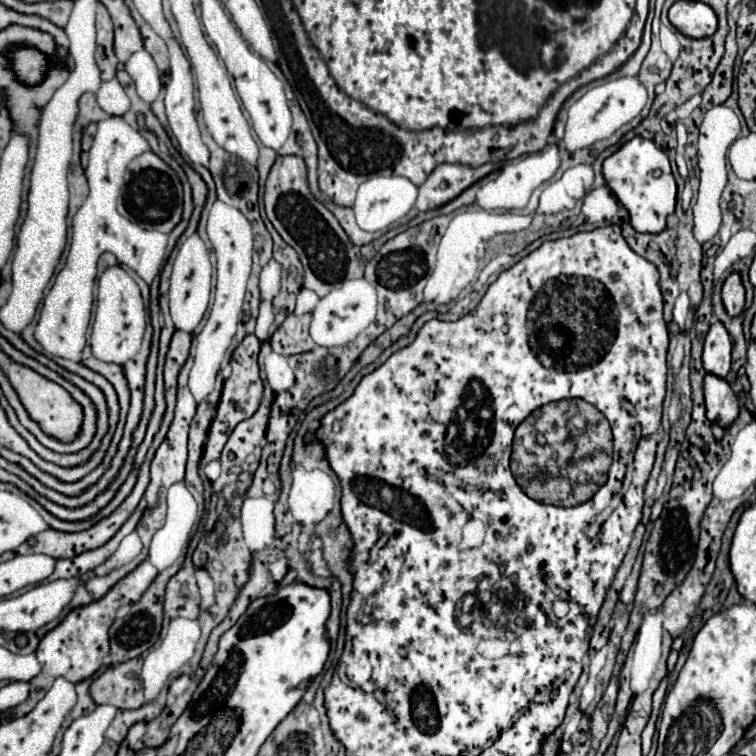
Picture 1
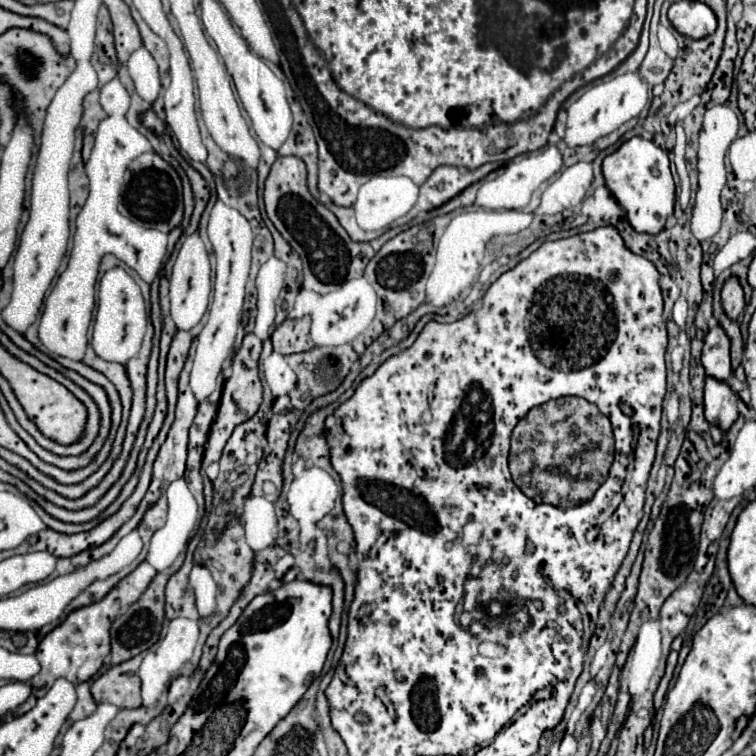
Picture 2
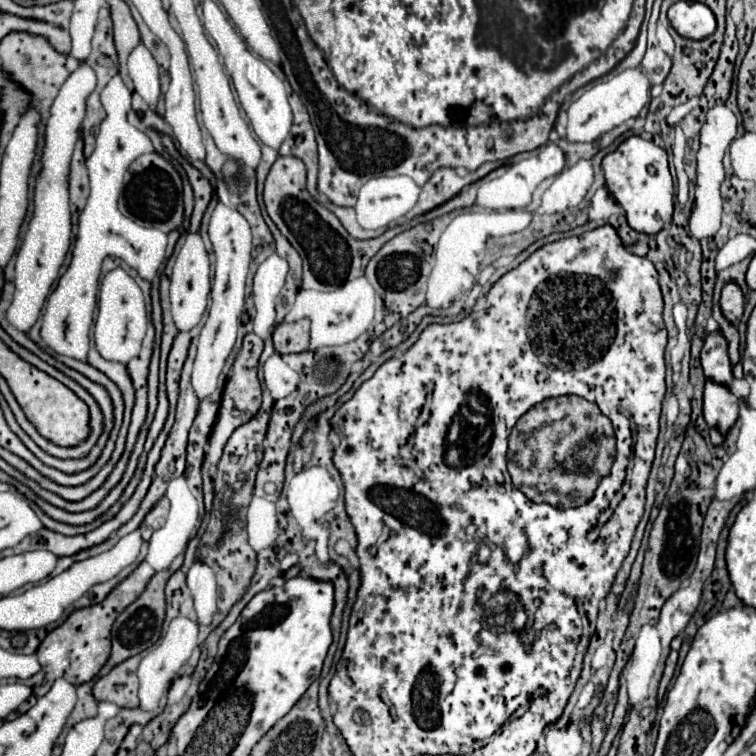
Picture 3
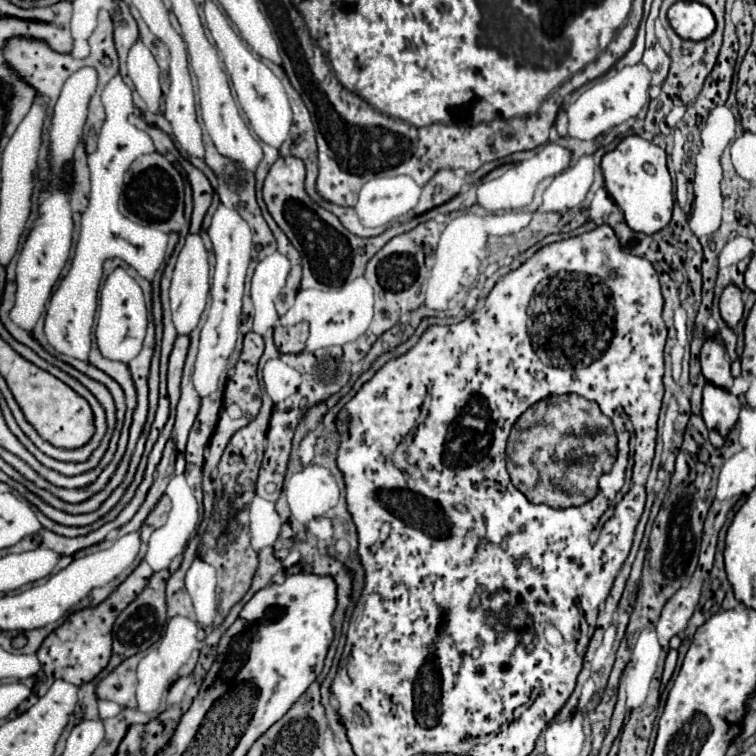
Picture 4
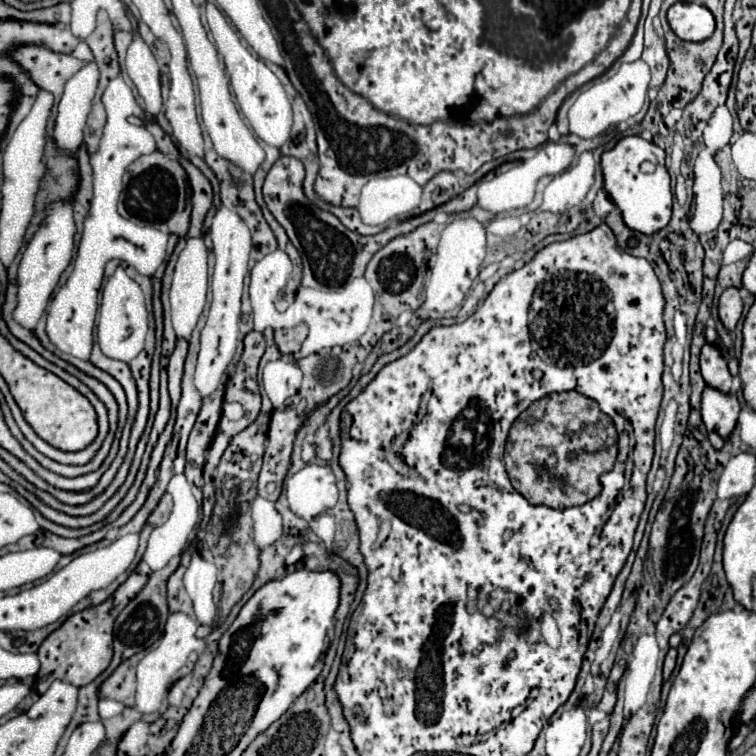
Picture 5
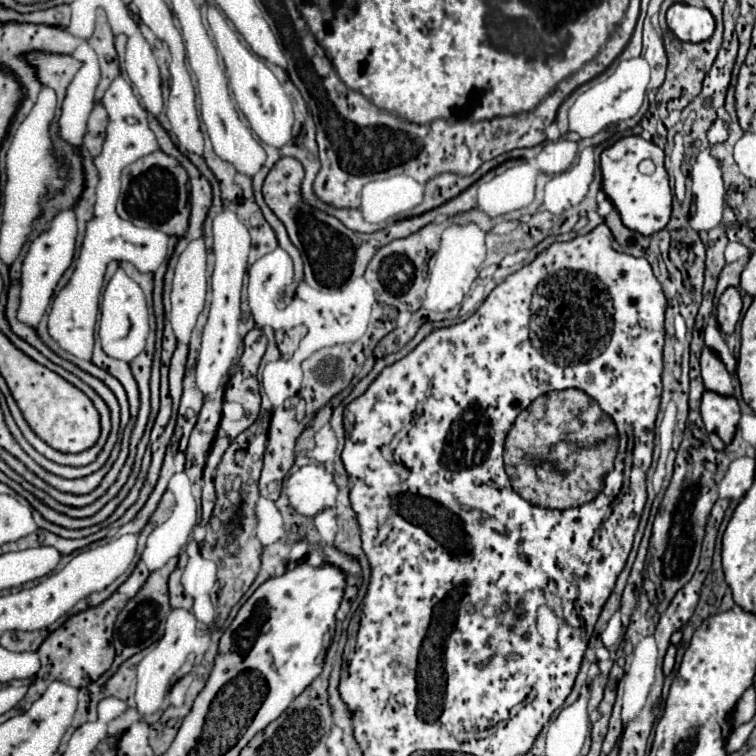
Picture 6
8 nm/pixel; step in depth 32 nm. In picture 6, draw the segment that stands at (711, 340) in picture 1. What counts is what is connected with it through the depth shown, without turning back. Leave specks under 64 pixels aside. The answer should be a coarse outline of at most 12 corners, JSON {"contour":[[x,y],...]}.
{"contour":[[702,350],[706,390],[730,396],[732,376],[714,350]]}

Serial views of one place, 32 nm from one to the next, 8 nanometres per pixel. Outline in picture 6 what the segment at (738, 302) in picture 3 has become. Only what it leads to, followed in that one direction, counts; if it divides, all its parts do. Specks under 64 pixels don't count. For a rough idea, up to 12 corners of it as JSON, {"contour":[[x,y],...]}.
{"contour":[[738,288],[718,300],[718,324],[726,336],[734,332],[742,312]]}

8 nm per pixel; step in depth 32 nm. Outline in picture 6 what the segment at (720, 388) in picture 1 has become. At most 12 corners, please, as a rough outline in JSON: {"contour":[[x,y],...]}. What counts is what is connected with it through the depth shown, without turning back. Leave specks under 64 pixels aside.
{"contour":[[706,390],[702,420],[724,444],[734,436],[740,406],[734,396]]}

